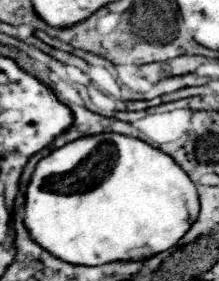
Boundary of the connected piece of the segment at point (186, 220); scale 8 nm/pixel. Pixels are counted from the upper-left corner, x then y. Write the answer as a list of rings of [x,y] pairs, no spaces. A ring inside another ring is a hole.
[[[118,133],[80,137],[42,157],[30,177],[24,203],[24,227],[50,255],[74,265],[146,259],[174,247],[198,219],[198,193],[186,171],[160,149]]]

